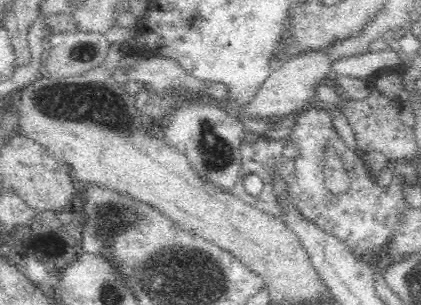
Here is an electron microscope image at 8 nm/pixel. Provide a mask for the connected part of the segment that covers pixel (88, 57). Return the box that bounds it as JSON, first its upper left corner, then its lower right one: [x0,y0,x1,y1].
[43,29,111,79]

